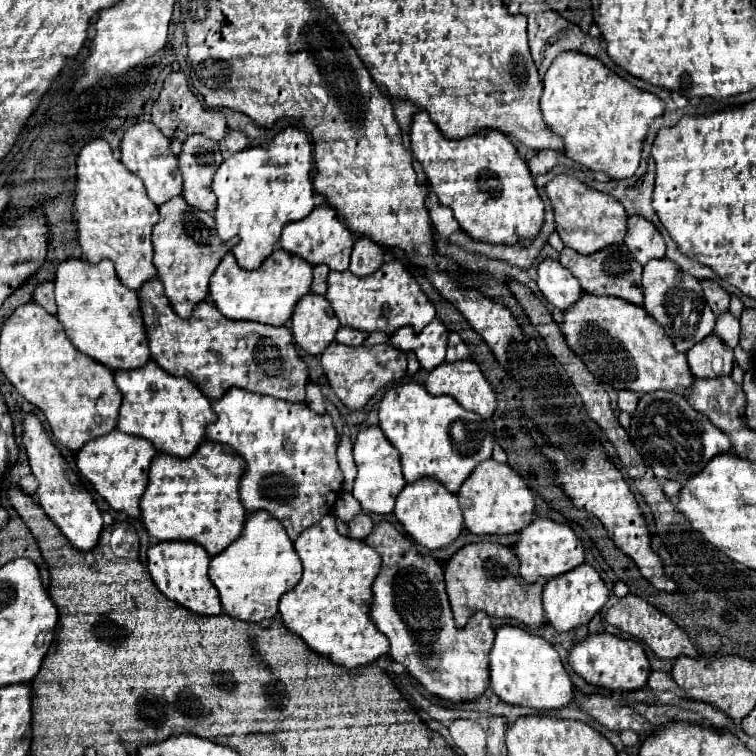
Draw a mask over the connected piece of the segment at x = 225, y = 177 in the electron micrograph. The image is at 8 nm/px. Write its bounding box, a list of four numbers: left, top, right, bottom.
[212,126,314,270]

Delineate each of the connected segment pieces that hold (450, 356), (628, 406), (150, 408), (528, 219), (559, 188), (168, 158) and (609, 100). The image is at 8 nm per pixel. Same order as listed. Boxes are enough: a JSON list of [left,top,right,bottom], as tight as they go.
[[446,332,468,362],[618,390,640,412],[114,360,216,458],[410,110,544,244],[546,174,626,254],[120,120,182,206],[540,52,666,180]]

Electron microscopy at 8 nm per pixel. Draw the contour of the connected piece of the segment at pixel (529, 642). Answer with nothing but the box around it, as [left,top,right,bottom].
[490,626,574,710]

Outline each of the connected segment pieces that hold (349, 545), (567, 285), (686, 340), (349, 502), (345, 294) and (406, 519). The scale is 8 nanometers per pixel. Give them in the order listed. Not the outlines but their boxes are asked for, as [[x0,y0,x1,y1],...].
[[280,514,390,668],[538,258,582,310],[642,258,716,352],[334,492,360,522],[326,258,436,334],[394,478,464,550]]

